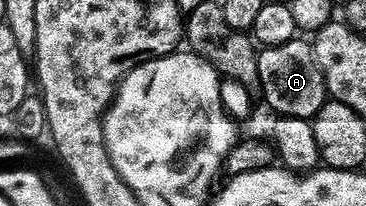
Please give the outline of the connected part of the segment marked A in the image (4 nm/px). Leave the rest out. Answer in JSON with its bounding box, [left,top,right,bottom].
[258,38,328,120]

